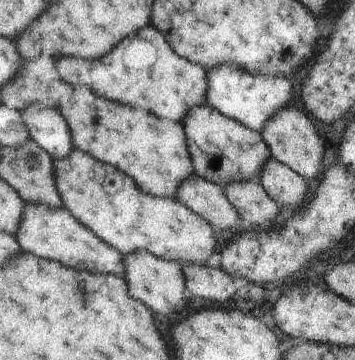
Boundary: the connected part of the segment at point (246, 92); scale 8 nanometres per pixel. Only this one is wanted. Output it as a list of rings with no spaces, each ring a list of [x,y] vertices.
[[[221,64],[220,67],[208,71],[207,104],[258,133],[261,133],[264,125],[268,125],[268,119],[272,119],[274,113],[282,111],[284,107],[290,107],[294,87],[291,81],[284,77],[260,77],[246,73],[236,65]]]

